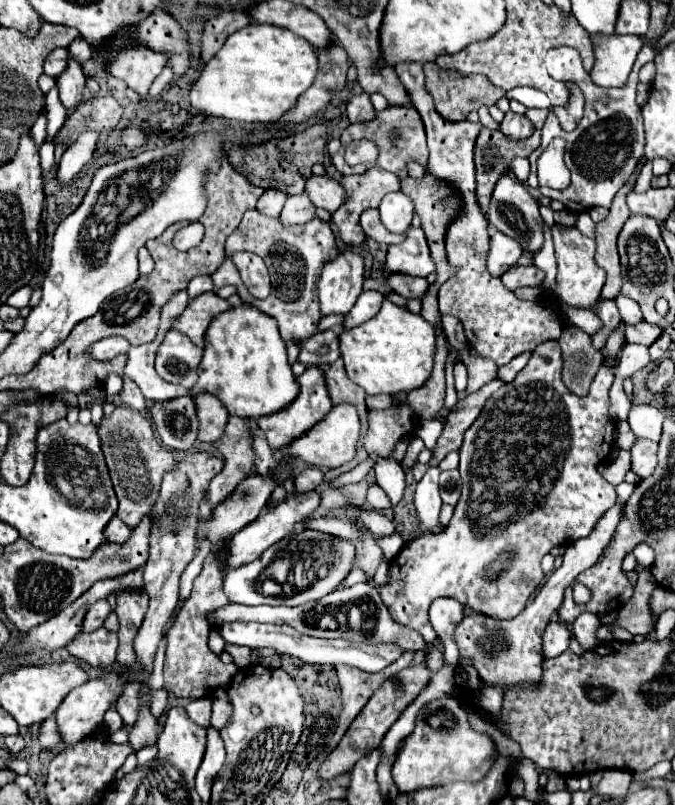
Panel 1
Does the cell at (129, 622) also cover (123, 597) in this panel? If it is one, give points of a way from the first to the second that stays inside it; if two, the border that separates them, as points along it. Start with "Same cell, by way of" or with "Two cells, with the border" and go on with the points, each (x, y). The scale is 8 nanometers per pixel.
Same cell, by way of (125, 610)

